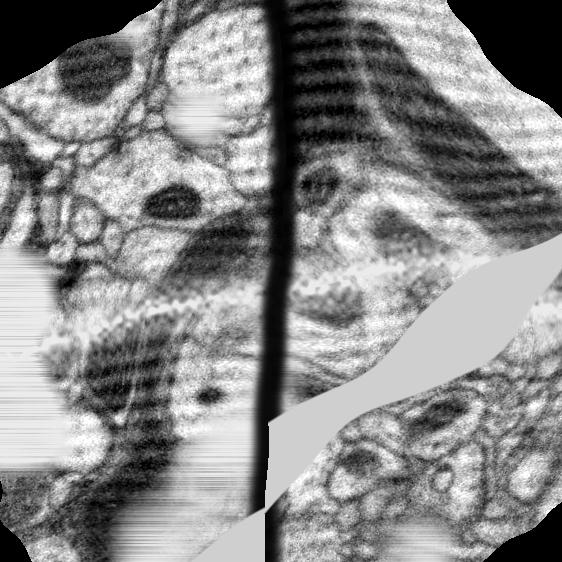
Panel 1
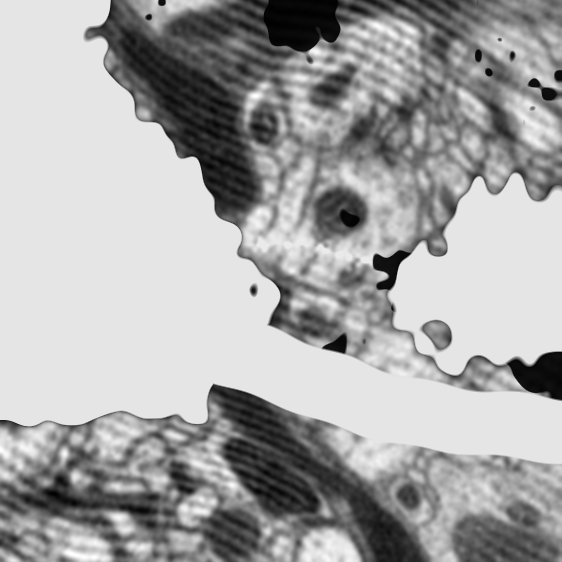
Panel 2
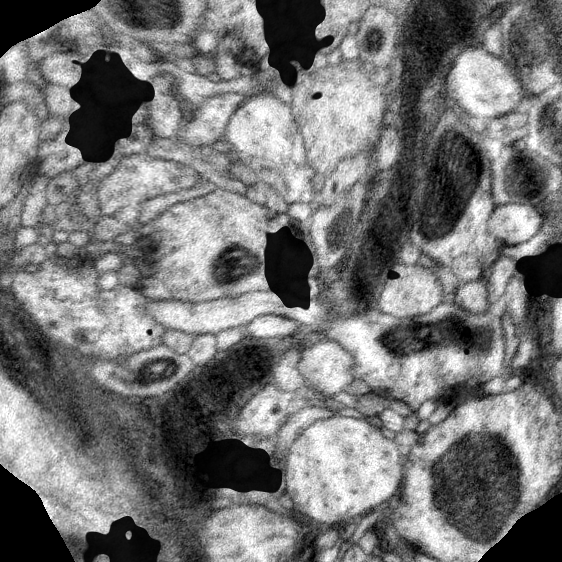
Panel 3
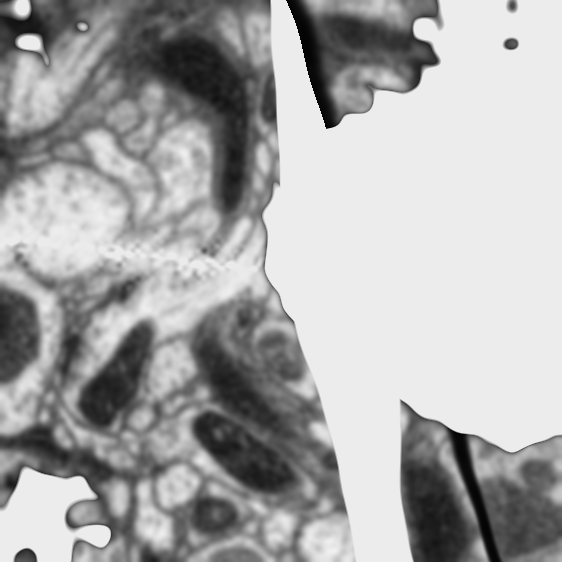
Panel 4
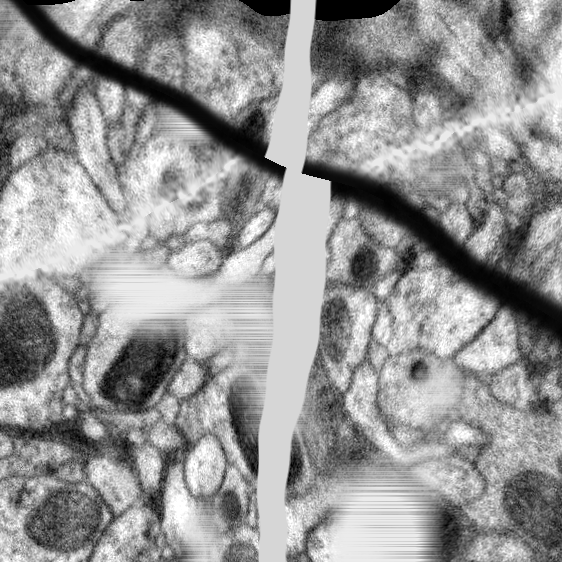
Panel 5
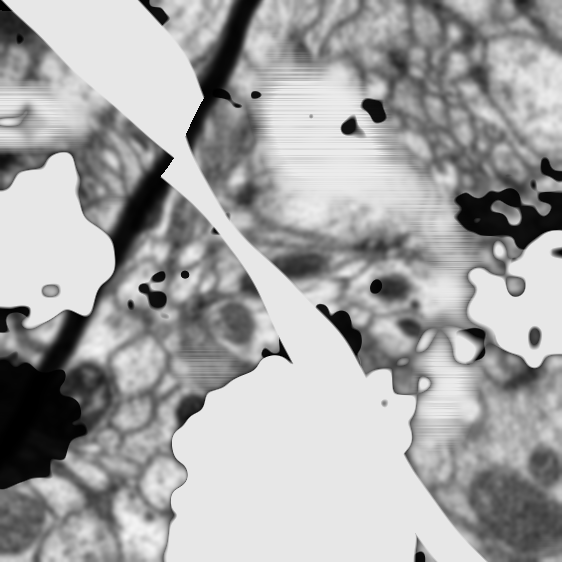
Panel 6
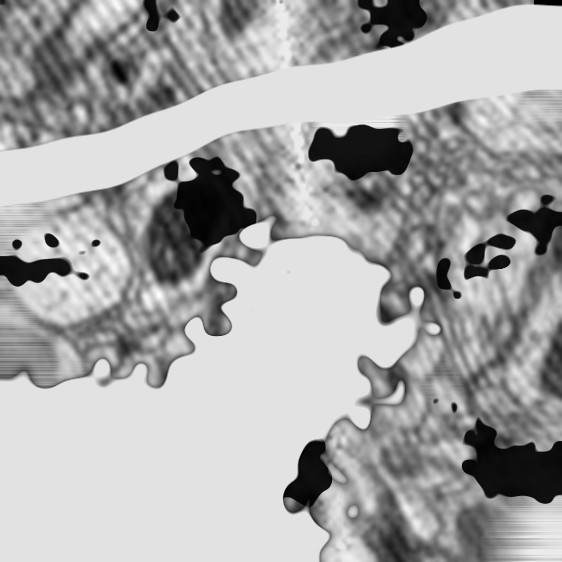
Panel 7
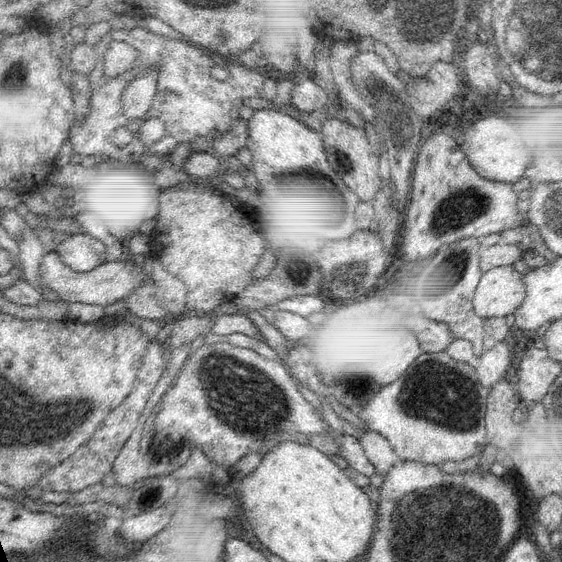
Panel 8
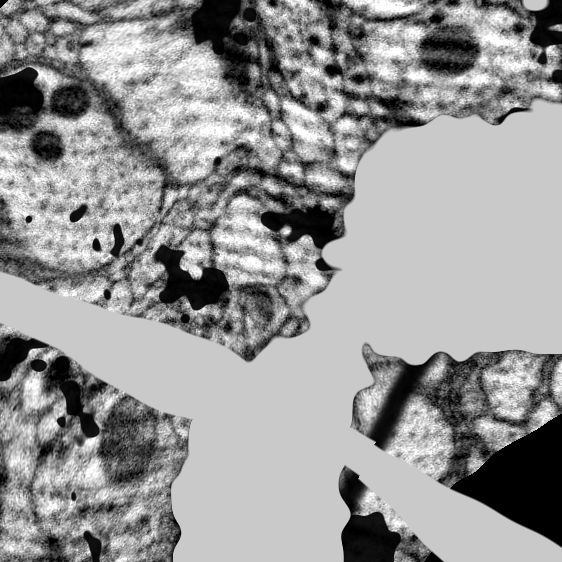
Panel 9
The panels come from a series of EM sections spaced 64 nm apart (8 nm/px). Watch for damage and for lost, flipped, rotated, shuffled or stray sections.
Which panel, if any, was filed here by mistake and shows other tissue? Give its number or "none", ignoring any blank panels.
9

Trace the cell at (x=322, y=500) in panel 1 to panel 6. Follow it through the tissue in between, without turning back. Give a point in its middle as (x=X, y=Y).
(x=408, y=284)

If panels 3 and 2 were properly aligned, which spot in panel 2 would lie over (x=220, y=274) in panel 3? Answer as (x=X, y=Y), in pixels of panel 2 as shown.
(x=335, y=199)

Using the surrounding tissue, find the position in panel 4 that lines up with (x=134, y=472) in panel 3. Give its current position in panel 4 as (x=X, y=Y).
(x=217, y=10)

